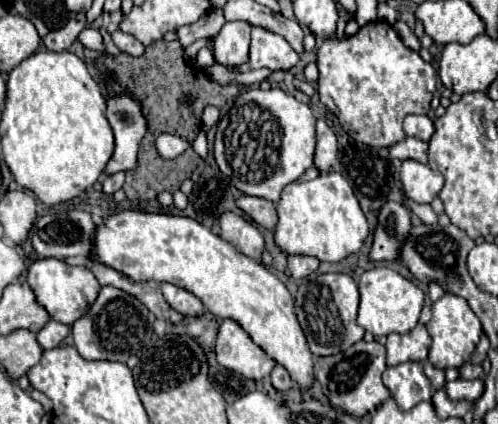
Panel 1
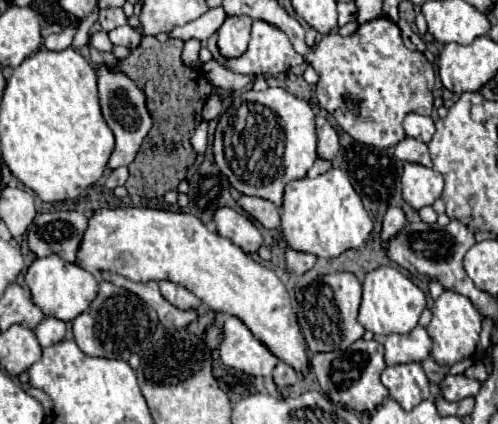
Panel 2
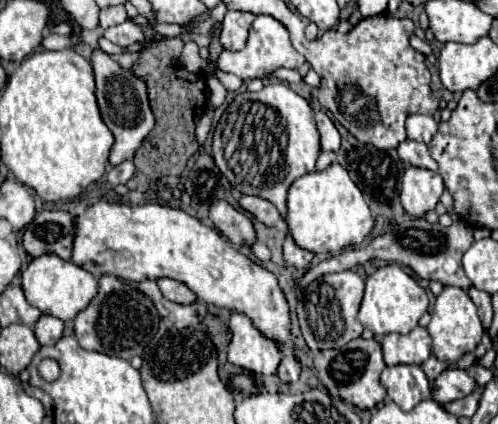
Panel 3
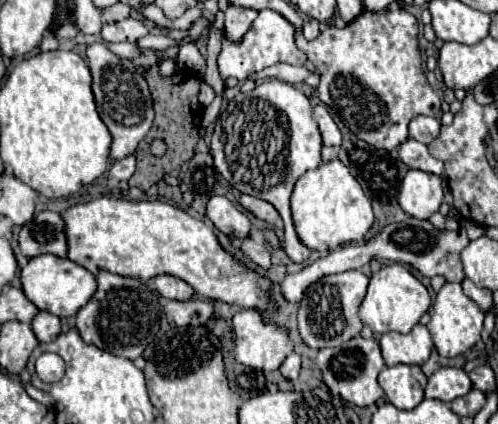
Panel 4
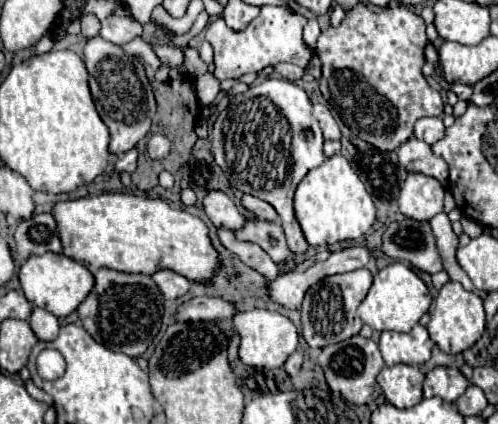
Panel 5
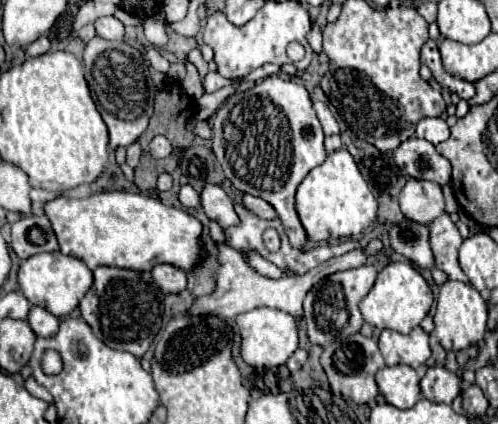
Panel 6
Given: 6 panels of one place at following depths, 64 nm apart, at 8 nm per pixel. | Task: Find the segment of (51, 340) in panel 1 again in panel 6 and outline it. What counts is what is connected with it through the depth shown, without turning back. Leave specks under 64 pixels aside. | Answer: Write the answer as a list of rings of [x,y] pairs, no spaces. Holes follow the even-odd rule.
[[[40,306],[30,308],[28,324],[36,336],[54,336],[58,332],[58,318]]]

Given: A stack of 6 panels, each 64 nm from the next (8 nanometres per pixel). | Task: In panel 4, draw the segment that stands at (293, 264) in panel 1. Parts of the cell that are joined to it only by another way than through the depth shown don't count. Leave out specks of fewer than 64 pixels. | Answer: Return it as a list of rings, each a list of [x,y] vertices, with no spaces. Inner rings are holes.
[[[276,78],[258,84],[248,94],[242,94],[242,92],[236,94],[228,102],[226,110],[218,116],[218,120],[214,124],[214,132],[212,132],[210,154],[214,158],[216,170],[242,194],[250,194],[260,200],[266,200],[278,210],[278,214],[284,220],[284,252],[294,262],[306,260],[310,256],[310,248],[304,246],[296,234],[292,210],[290,210],[290,196],[292,196],[292,190],[294,190],[294,184],[298,182],[298,178],[322,162],[320,150],[322,150],[322,136],[320,136],[318,124],[312,116],[310,100],[304,96],[304,92],[300,92],[292,84],[280,82]]]

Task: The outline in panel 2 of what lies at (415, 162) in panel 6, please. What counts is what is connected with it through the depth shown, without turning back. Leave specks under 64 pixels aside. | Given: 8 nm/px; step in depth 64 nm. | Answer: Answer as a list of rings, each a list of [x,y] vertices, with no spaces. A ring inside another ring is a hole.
[[[404,138],[396,148],[396,158],[402,162],[416,162],[432,168],[432,158],[428,154],[428,146],[416,138]]]

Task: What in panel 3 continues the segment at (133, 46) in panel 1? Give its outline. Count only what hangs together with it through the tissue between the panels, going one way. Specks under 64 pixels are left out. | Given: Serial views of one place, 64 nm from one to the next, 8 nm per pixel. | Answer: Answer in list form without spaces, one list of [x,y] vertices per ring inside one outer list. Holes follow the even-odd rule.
[[[126,20],[122,24],[106,28],[104,30],[104,38],[108,38],[114,44],[120,44],[120,46],[130,46],[134,42],[142,42],[146,38],[146,34],[142,32],[142,28],[136,22]]]

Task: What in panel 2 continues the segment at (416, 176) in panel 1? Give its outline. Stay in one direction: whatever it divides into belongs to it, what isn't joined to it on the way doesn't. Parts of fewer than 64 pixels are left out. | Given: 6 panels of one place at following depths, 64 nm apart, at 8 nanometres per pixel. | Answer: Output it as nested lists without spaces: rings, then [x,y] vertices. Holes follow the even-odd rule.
[[[404,164],[402,174],[402,198],[412,210],[432,206],[434,200],[442,196],[444,178],[440,172],[426,168],[422,164]]]

